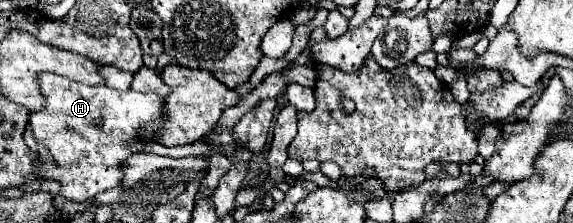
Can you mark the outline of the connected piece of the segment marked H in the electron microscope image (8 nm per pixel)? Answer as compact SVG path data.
M42 73L38 85L46 103L40 111L30 113L24 131L24 141L38 161L32 173L58 181L60 195L76 203L86 203L96 193L120 185L120 163L128 157L128 148L133 149L132 154L143 152L140 137L144 129L150 123L160 129L164 123L162 99L152 93L116 91L106 85L90 87L54 73Z

